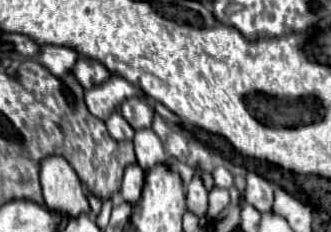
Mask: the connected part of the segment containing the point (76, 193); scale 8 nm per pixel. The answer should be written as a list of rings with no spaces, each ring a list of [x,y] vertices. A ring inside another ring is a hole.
[[[49,156],[41,162],[41,188],[47,208],[55,214],[77,216],[91,212],[81,180],[61,156]]]

